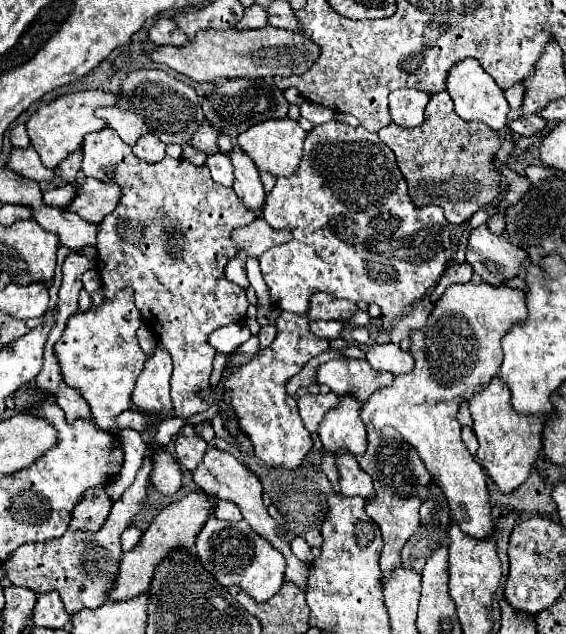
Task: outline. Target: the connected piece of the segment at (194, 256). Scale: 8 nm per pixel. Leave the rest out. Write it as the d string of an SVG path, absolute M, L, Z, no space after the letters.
M113 129L85 135L81 171L87 177L117 183L121 187L119 205L103 219L97 233L97 269L103 283L103 301L113 299L115 293L125 287L135 291L135 305L141 311L145 325L151 327L157 343L169 351L173 359L171 399L175 415L179 419L189 419L207 411L209 403L205 397L199 397L199 393L209 387L211 363L215 357L215 349L207 343L207 337L223 325L243 321L249 305L245 289L225 279L225 265L233 257L229 235L235 227L251 223L255 215L249 209L241 211L235 191L217 185L211 179L207 165L197 167L187 159L171 157L163 157L159 163L147 163L139 159Z

